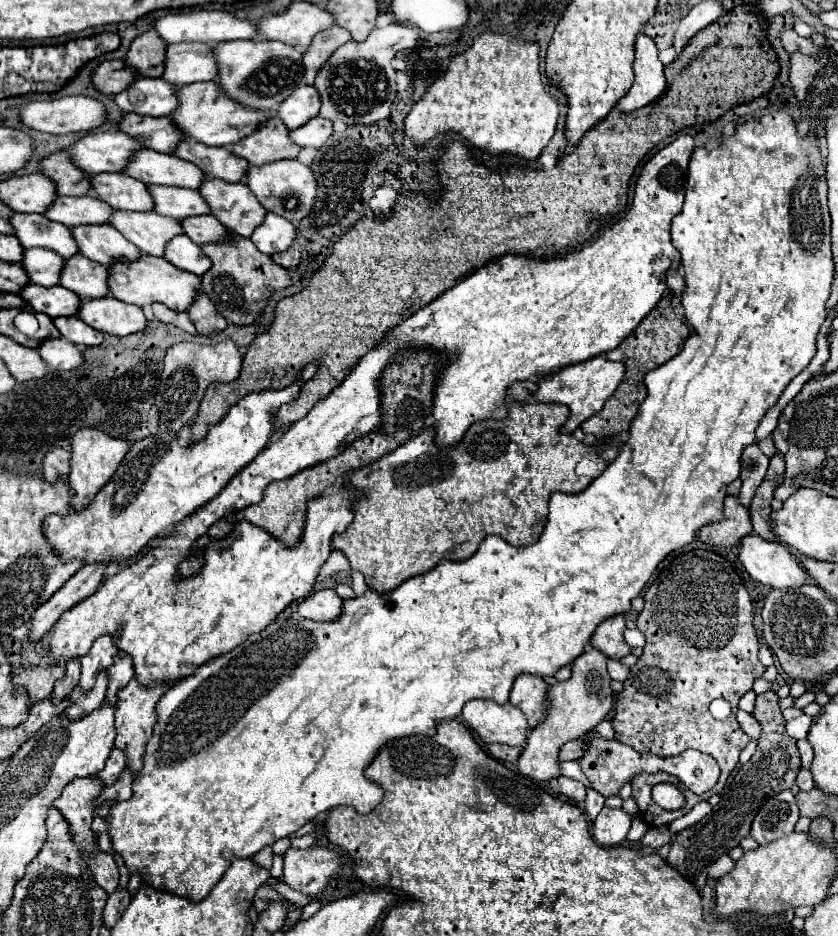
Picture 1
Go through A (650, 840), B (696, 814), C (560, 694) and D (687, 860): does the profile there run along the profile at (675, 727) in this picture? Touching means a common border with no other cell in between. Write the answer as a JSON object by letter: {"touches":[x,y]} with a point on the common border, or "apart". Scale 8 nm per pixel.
{"A":{"touches":[658,825]},"B":{"touches":[688,811]},"C":{"touches":[613,705]},"D":{"touches":[728,779]}}

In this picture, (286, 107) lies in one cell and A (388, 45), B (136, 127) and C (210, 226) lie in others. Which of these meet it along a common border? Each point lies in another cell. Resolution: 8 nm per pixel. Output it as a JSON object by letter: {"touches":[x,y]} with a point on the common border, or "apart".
{"A":{"touches":[319,98]},"B":"apart","C":"apart"}

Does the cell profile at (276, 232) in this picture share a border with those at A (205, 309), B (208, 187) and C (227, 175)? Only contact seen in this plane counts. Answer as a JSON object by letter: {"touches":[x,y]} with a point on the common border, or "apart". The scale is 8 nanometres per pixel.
{"A":"apart","B":{"touches":[259,224]},"C":"apart"}

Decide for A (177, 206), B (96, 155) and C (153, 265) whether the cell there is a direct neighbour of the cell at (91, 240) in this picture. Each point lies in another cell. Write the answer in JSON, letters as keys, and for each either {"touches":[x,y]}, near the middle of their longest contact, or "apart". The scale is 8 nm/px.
{"A":"apart","B":"apart","C":{"touches":[125,261]}}

